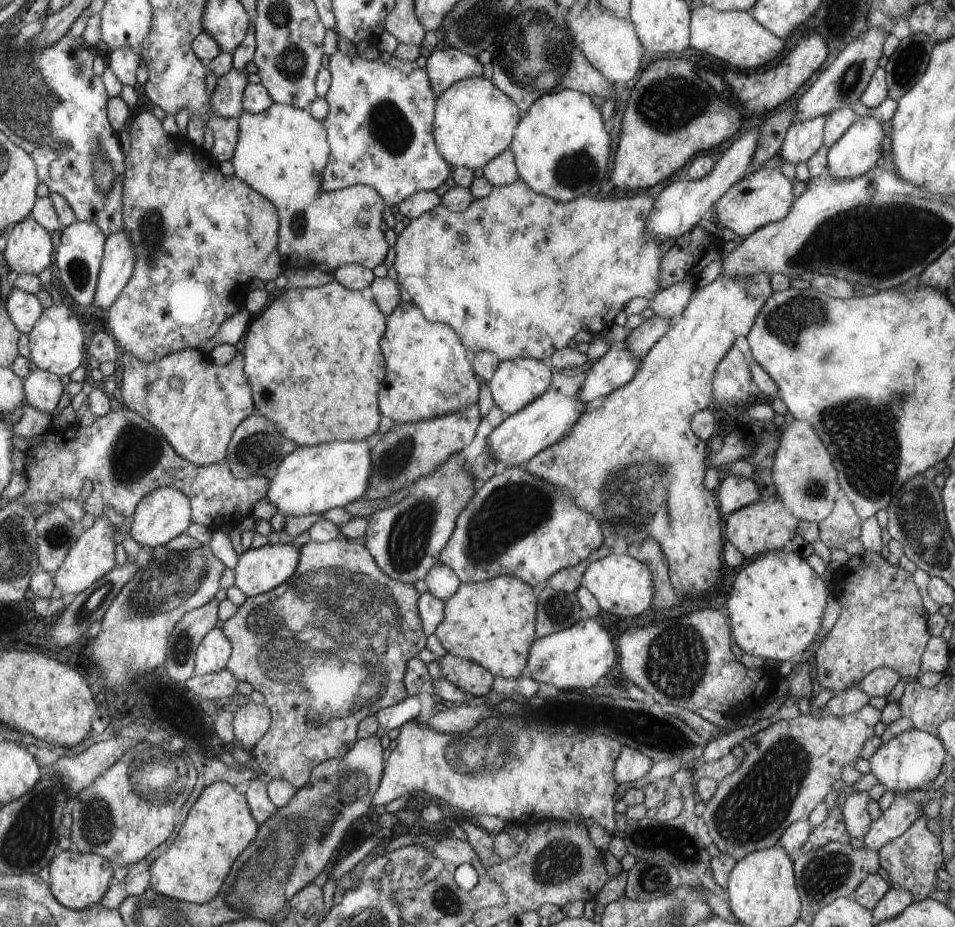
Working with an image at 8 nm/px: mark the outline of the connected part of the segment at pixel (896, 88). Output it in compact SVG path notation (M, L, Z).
M911 34L900 41L883 68L888 98L897 101L922 78L934 45L934 40L926 34Z

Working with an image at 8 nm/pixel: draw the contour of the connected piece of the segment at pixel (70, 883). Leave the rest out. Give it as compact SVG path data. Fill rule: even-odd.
M73 848L64 851L59 849L47 867L50 875L48 883L58 902L75 911L86 910L90 906L100 904L114 872L109 859L94 853L82 853Z

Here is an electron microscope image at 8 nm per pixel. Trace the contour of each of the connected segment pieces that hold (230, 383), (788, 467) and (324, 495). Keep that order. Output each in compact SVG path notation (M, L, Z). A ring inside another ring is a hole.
M183 350L151 363L125 353L122 366L123 384L119 399L124 407L153 423L170 446L196 466L210 466L226 460L233 433L255 408L252 386L243 370L242 351L237 351L232 362L224 366L215 364L210 353L204 350ZM172 378L180 378L182 388L172 388Z
M794 419L782 432L774 455L772 476L777 498L798 518L818 524L833 512L840 490L840 475L828 447L820 442L821 437L816 436L812 424Z
M336 441L316 446L297 446L278 465L276 476L270 479L266 498L286 518L309 514L323 515L331 508L344 507L359 500L369 489L373 473L373 447L366 441Z

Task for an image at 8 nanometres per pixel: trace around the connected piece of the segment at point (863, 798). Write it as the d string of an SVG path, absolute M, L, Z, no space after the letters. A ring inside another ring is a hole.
M854 791L842 804L842 818L851 838L860 840L870 830L873 820L868 813L868 802L868 793Z

